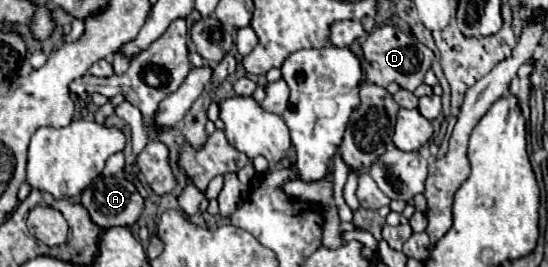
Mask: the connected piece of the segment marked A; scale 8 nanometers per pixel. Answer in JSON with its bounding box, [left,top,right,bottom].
[79,177,143,229]

